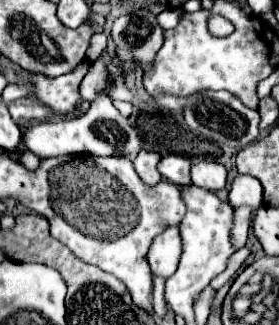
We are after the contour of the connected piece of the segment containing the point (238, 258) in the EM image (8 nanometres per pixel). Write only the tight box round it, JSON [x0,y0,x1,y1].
[223,246,251,285]

